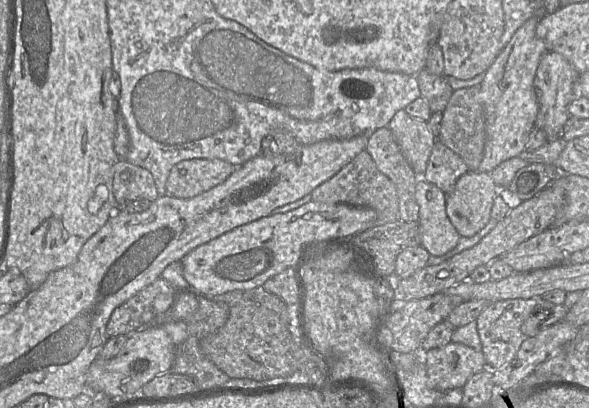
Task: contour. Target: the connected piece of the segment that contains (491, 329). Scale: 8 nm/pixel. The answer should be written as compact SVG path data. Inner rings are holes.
M542 296L531 298L505 299L491 302L477 317L477 330L482 343L482 353L486 359L487 368L497 370L509 364L517 354L522 342L529 338L522 331L526 319L535 315L539 317L539 330L552 326L563 320L568 309L562 305L553 304Z

